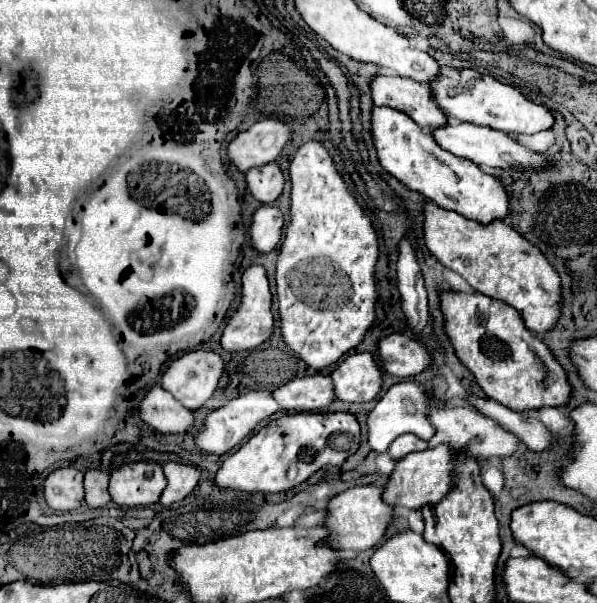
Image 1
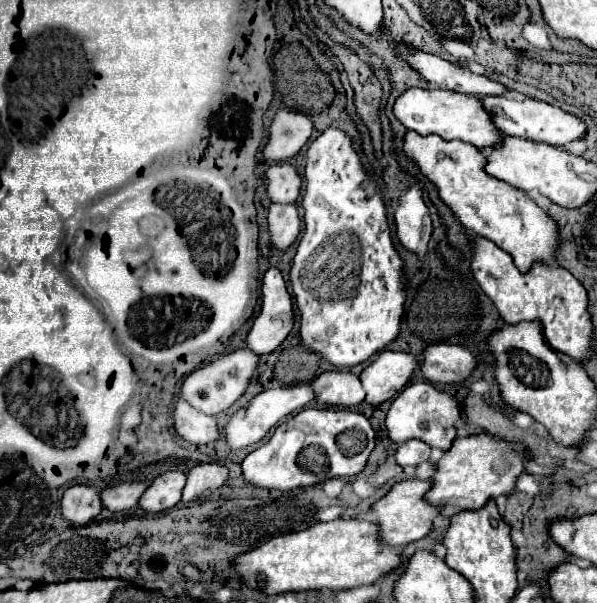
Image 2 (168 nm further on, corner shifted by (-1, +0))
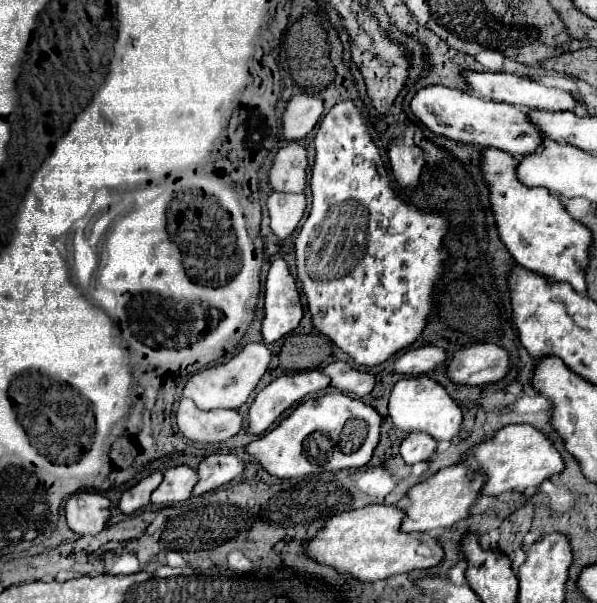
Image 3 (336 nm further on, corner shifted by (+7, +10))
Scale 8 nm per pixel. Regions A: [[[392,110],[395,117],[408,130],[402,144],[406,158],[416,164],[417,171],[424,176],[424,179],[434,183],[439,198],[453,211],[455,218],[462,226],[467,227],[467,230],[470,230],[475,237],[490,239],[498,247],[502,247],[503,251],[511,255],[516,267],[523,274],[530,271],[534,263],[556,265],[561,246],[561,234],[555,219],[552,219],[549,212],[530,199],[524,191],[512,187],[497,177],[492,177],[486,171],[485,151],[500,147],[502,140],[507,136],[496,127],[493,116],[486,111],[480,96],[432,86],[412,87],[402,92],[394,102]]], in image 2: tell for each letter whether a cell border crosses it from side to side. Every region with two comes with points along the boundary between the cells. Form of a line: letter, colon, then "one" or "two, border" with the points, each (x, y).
A: two, border (408, 130), (418, 134), (434, 133), (447, 139), (464, 140), (484, 151)

